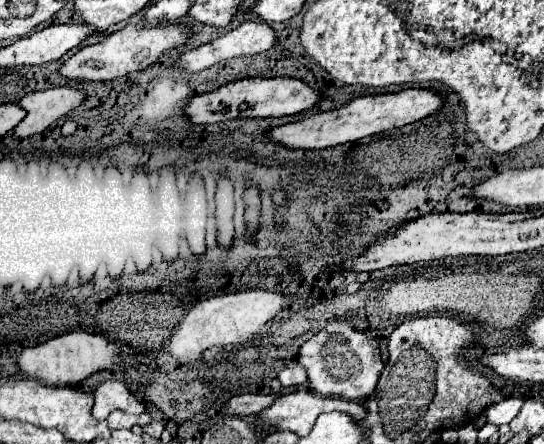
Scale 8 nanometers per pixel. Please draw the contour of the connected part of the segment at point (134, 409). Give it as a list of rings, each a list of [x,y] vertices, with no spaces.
[[[107,381],[95,389],[95,405],[93,405],[93,417],[103,421],[109,417],[111,411],[119,409],[131,415],[141,415],[145,407],[129,393],[129,389],[119,381]]]

